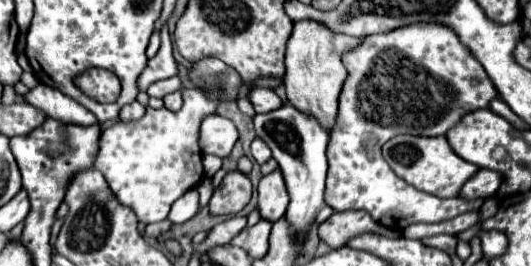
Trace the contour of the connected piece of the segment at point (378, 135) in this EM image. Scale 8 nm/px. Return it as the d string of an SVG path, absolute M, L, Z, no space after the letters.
M410 24L386 34L366 36L360 46L344 52L344 66L348 70L344 88L340 92L340 108L336 116L336 128L328 138L328 178L326 178L326 204L334 210L366 210L382 226L402 232L404 226L414 222L444 222L462 212L470 212L482 206L484 200L466 202L460 198L436 198L416 190L402 178L398 178L380 154L386 140L398 134L416 136L442 136L446 134L466 112L488 106L498 96L494 84L486 76L480 62L460 44L456 34L440 24Z

